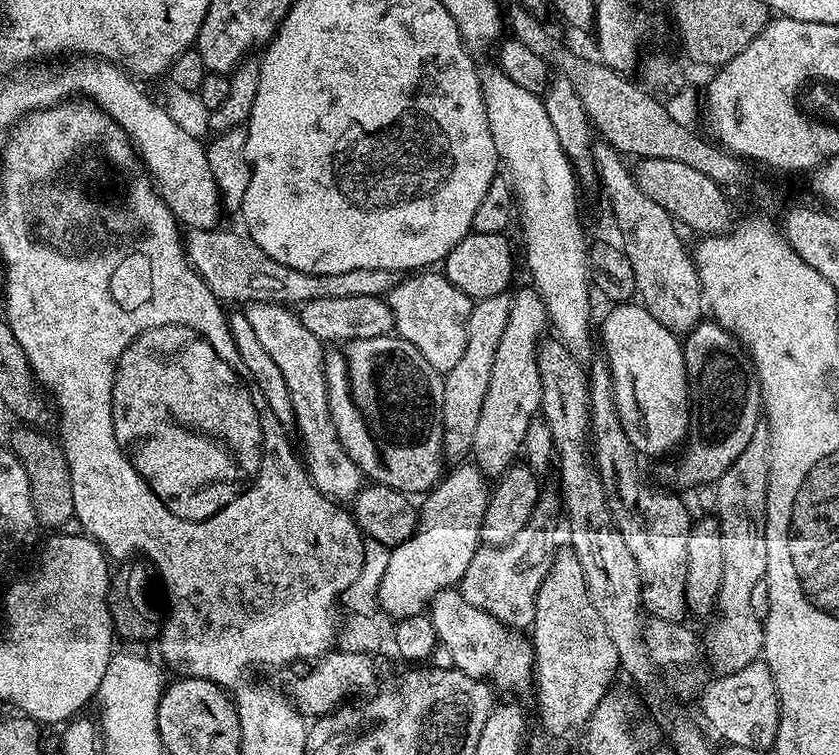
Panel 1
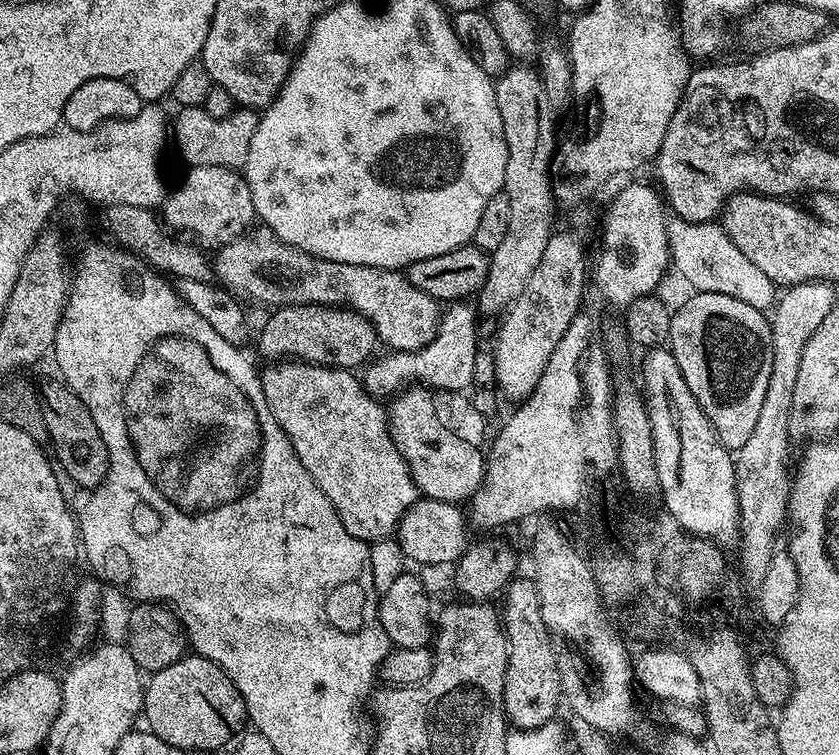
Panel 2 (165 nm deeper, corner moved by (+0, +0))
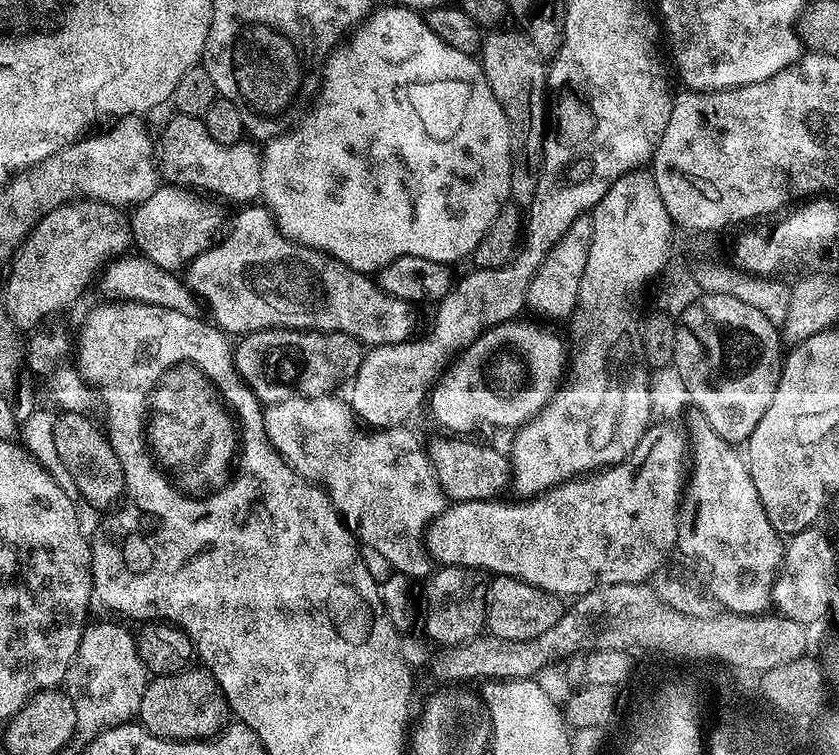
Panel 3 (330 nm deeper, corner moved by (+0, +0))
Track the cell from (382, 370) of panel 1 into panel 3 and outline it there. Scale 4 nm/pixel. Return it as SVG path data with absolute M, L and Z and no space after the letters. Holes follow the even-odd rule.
M444 438L430 444L432 465L440 475L440 485L453 501L494 500L514 480L513 465L507 455L488 444L475 444L472 438Z

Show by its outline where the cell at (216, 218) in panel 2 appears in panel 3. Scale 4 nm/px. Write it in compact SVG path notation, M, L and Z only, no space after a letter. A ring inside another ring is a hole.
M159 185L154 194L133 209L129 233L141 255L168 271L181 271L200 252L211 247L213 236L208 235L204 206L191 191L176 185Z

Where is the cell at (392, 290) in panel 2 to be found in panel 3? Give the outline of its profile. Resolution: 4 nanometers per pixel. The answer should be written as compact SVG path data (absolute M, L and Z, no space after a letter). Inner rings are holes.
M244 206L237 212L240 213L233 218L232 229L225 234L224 240L217 239L186 268L188 287L202 301L217 328L228 334L261 332L264 328L291 328L293 332L341 332L350 334L365 346L400 344L413 335L413 305L386 294L386 290L382 290L369 273L354 270L327 252L319 252L293 240L281 231L276 217L267 207Z

